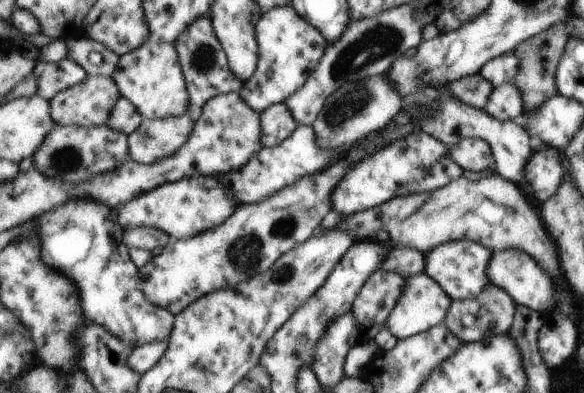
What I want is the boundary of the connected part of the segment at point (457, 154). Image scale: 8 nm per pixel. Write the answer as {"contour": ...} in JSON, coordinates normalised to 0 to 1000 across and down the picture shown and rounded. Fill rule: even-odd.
{"contour":[[[800,351],[765,379],[767,397],[793,433],[827,435],[848,410],[837,366],[820,351]]]}

